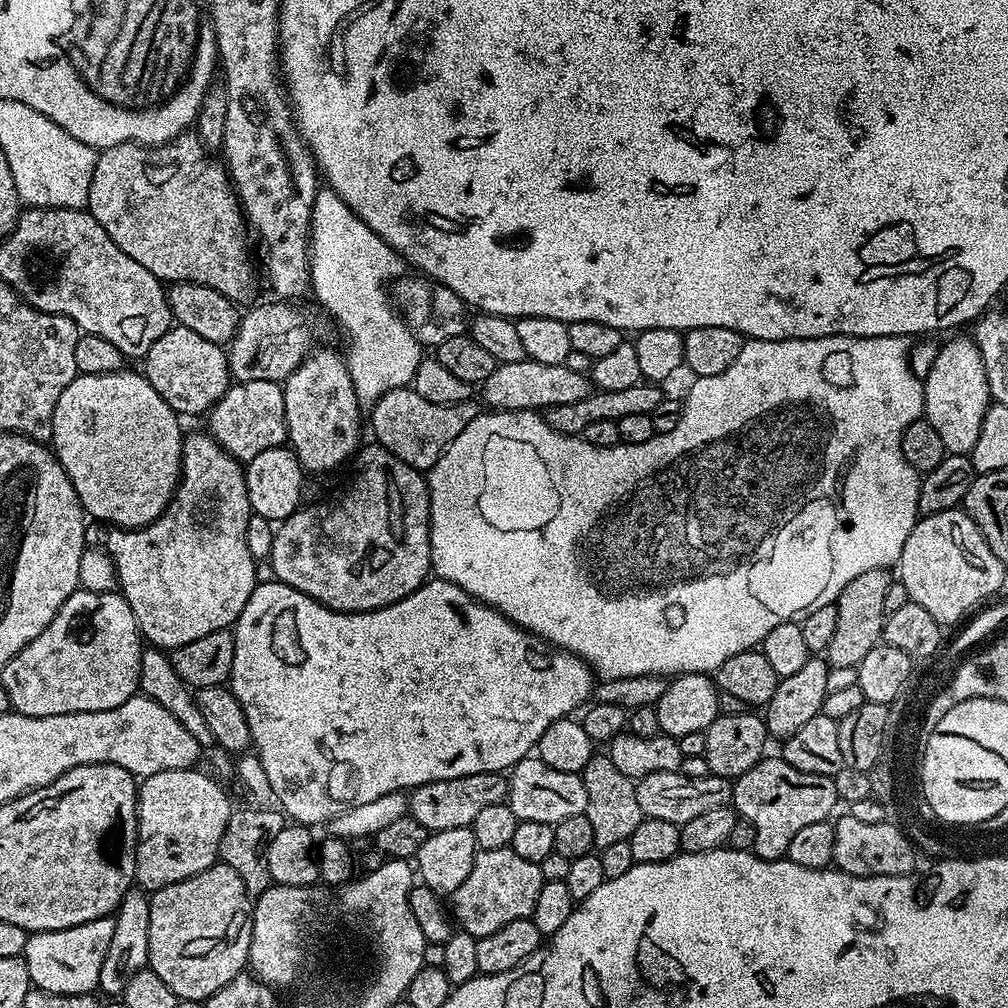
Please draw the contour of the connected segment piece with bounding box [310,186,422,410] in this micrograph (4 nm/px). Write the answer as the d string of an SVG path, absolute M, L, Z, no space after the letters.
M324 186L317 191L312 207L310 267L311 295L316 295L317 302L348 335L346 359L350 378L361 409L371 409L376 404L372 393L397 387L396 376L415 372L422 359L420 341L390 299L389 289L388 292L384 289L405 275L406 261L381 236L374 234L333 188Z

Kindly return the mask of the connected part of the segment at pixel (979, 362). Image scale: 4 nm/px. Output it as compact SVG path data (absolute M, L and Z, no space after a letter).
M954 338L939 347L936 362L923 379L924 418L941 435L948 454L969 455L978 433L982 428L982 418L992 402L989 382L986 378L984 359L976 346L975 339Z

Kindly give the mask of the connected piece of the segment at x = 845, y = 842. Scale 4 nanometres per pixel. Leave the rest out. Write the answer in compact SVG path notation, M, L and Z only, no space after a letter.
M844 814L841 820L837 819L835 821L835 826L834 858L832 862L841 872L851 876L906 876L917 871L917 849L898 825L889 823L888 820L883 820L882 822L862 822L850 814Z

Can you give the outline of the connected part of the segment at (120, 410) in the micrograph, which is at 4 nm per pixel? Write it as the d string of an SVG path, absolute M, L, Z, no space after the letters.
M121 370L110 374L98 374L97 376L77 374L74 382L70 382L70 386L66 386L66 390L62 390L62 398L58 398L58 406L54 406L54 422L52 423L52 439L50 441L56 456L60 459L60 465L66 470L70 482L74 482L74 490L82 502L85 513L91 519L93 516L96 522L103 522L105 525L125 530L145 528L168 509L168 504L176 492L176 486L180 482L180 459L184 453L186 435L185 429L180 429L181 417L162 398L162 394L158 394L158 390L154 390L154 386L150 386L150 382L139 371L128 371Z

